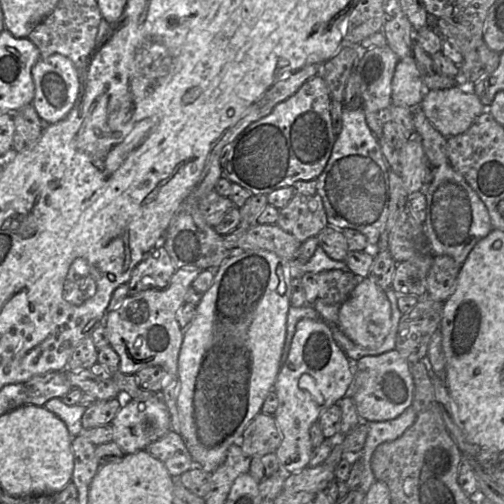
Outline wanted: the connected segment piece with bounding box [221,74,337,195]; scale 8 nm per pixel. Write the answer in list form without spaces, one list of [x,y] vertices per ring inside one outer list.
[[[318,75],[307,80],[292,96],[278,103],[269,114],[251,123],[223,148],[223,177],[231,183],[239,184],[252,195],[268,195],[279,188],[293,186],[299,180],[315,180],[322,173],[337,136],[332,127],[328,86],[324,78]]]

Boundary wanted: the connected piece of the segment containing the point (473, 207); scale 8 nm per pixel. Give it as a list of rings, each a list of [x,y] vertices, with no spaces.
[[[450,163],[434,167],[433,180],[424,185],[426,197],[425,236],[434,256],[447,255],[462,265],[473,247],[493,229],[486,205]]]

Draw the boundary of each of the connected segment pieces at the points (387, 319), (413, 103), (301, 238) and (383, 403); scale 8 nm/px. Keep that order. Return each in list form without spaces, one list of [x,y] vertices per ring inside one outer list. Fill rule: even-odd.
[[[371,274],[362,279],[348,299],[341,304],[338,327],[346,337],[363,348],[379,347],[388,335],[391,327],[391,304],[386,292],[375,283]]]
[[[413,56],[399,60],[392,78],[392,105],[415,108],[421,103],[425,90]]]
[[[294,194],[290,202],[279,209],[276,225],[293,235],[301,244],[317,236],[328,226],[322,198],[318,194]]]
[[[394,349],[380,355],[362,357],[357,361],[356,370],[353,371],[353,381],[345,396],[351,396],[358,412],[364,421],[385,421],[398,417],[412,405],[414,398],[414,381],[411,373],[411,364]]]

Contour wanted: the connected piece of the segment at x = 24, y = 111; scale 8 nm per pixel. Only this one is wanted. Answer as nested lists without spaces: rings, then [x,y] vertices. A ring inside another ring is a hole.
[[[32,104],[12,112],[15,124],[13,152],[22,152],[34,146],[40,139],[44,124]]]

